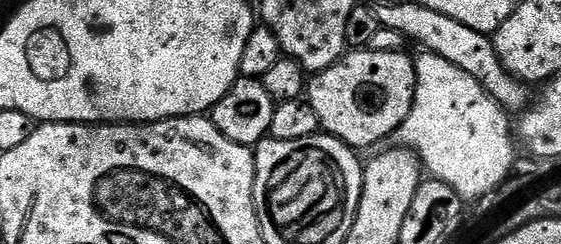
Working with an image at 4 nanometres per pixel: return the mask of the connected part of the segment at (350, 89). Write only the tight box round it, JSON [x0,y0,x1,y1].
[307,49,416,149]

